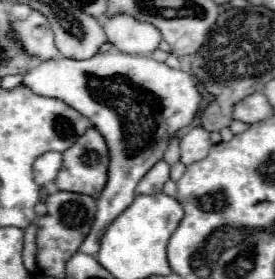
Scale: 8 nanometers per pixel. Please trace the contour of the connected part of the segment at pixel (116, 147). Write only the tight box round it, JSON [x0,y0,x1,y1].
[23,50,201,254]

